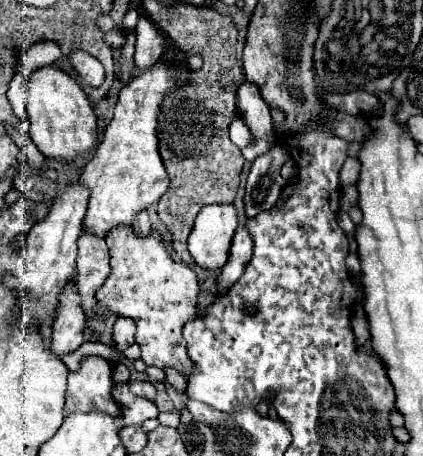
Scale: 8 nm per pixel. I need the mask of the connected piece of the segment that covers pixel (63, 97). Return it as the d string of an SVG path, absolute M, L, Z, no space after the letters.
M42 67L28 77L28 115L30 135L36 147L56 161L72 163L76 157L90 153L98 145L98 123L90 101L80 85L58 67Z

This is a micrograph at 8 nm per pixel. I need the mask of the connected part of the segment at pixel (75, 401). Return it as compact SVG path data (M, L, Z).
M88 355L80 361L80 369L72 371L68 375L68 389L66 389L66 401L64 401L64 415L72 415L72 413L90 413L90 411L102 411L108 413L110 417L120 419L122 417L122 409L116 403L116 399L112 397L112 389L116 387L114 379L112 379L112 365L106 359Z

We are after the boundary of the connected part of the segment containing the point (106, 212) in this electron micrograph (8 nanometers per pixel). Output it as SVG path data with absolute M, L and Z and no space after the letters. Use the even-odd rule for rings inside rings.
M158 59L152 67L134 77L126 89L122 87L114 109L114 119L106 127L96 155L80 171L80 183L90 193L82 233L92 233L106 239L114 227L132 227L134 219L144 209L158 203L166 193L170 179L164 169L164 161L160 159L156 129L160 127L160 101L168 89L174 89L174 75L176 67L166 59Z

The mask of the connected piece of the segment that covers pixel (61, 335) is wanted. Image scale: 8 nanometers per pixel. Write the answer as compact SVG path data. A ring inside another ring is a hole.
M72 281L66 285L64 293L60 295L60 309L54 323L52 333L52 345L50 351L62 359L70 353L74 353L82 343L82 329L84 329L84 313L80 309L80 297L72 285Z

